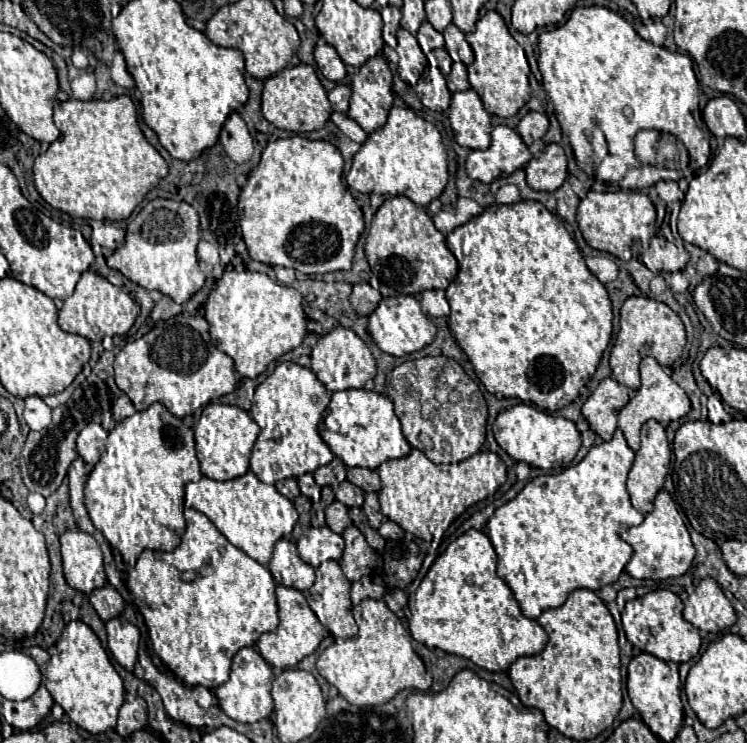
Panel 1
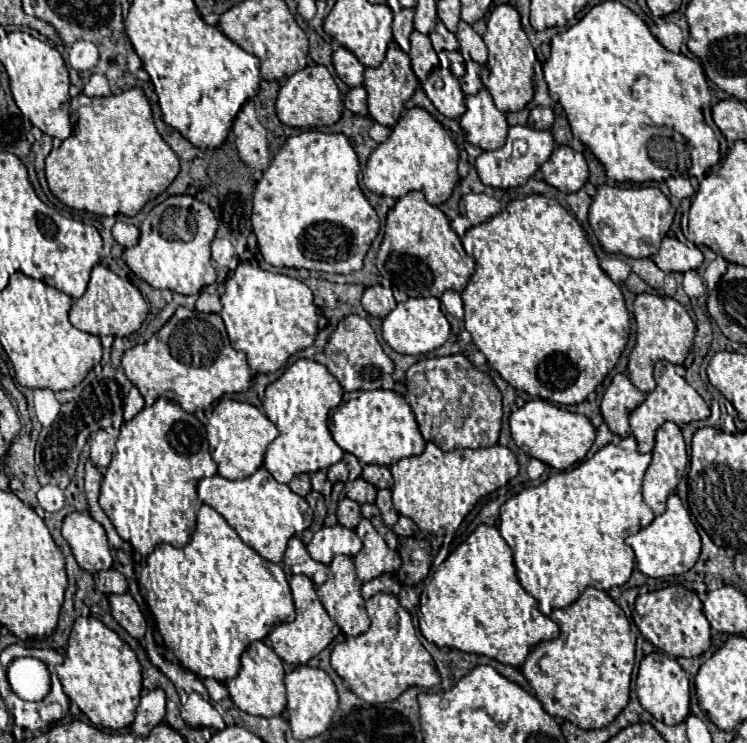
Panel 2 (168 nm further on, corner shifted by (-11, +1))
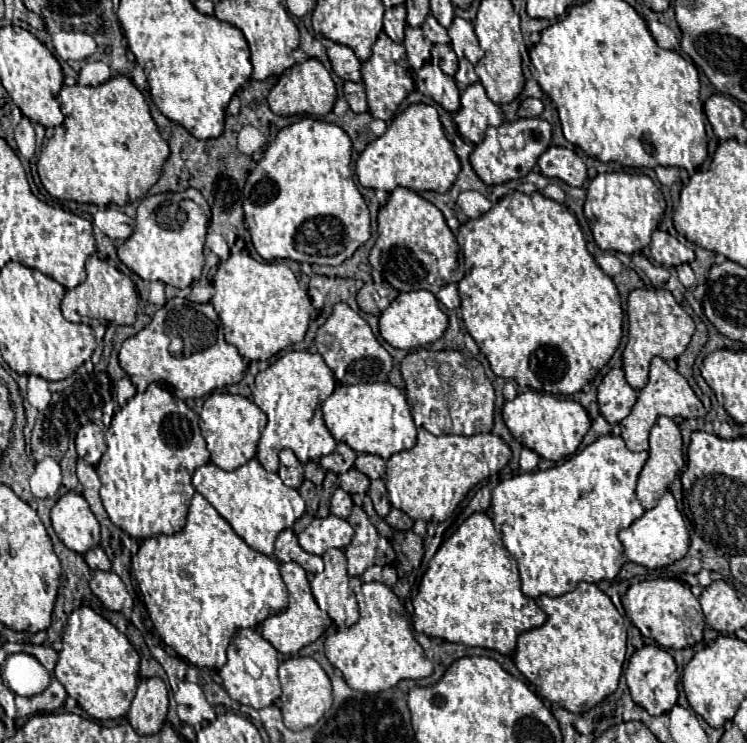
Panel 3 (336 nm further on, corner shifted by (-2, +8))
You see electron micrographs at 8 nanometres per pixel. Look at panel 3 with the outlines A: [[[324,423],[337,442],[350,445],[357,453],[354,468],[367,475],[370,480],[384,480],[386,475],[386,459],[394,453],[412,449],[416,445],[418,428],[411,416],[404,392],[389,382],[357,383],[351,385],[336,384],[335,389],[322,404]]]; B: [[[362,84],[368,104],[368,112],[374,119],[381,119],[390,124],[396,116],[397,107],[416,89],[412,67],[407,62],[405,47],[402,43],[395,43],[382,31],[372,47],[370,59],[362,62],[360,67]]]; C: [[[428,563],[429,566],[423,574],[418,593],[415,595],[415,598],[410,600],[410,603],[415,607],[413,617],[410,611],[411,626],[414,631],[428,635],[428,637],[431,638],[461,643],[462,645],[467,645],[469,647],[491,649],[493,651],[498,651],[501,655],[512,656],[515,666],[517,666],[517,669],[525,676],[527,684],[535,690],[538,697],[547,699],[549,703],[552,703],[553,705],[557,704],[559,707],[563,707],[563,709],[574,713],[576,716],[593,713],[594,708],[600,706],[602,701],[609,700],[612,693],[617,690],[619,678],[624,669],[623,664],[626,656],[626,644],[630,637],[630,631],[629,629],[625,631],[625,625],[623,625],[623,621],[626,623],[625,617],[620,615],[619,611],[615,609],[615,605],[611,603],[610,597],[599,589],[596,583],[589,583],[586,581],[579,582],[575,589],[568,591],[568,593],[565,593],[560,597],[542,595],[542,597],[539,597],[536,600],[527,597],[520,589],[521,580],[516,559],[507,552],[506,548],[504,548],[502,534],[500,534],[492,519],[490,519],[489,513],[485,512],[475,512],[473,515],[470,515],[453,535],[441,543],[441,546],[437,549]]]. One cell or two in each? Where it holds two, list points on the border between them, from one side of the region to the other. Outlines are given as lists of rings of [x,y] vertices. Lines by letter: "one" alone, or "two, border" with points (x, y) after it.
A: two, border (357, 454), (369, 452), (377, 454), (385, 460)
B: one
C: two, border (536, 600), (546, 618), (539, 626), (525, 630), (516, 639), (512, 656)

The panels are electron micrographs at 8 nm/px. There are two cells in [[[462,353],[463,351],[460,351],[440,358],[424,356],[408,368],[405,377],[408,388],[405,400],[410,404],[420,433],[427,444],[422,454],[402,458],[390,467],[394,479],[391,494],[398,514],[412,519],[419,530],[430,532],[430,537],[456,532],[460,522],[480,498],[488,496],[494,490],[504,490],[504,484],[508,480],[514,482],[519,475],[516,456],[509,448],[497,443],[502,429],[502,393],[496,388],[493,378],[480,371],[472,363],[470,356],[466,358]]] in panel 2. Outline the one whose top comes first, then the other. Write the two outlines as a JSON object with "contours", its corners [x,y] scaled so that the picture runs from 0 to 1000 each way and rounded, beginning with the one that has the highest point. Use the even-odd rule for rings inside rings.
{"contours":[[[[620,472],[594,480],[568,479],[552,490],[544,501],[542,517],[546,522],[542,538],[554,555],[562,583],[569,595],[578,595],[590,606],[608,603],[651,603],[665,598],[672,577],[673,537],[672,529],[664,522],[660,509],[643,499],[629,479],[624,482]]],[[[572,595],[565,611],[538,616],[522,633],[527,645],[523,658],[527,684],[533,692],[552,699],[561,713],[576,716],[576,723],[610,716],[616,703],[643,670],[661,659],[675,659],[675,651],[680,646],[688,649],[695,639],[691,614],[681,603],[667,596],[651,603],[608,603],[596,607]]]]}

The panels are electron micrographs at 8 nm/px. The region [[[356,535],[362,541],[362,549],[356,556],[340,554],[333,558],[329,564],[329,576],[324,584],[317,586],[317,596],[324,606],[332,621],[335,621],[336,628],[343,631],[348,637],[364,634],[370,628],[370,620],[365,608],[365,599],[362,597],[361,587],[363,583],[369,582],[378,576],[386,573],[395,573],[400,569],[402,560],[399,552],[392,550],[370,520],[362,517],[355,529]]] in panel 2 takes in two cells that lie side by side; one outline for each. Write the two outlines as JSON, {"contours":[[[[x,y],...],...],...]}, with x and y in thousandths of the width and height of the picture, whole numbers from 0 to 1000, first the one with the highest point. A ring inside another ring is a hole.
{"contours":[[[[485,696],[475,716],[486,732],[482,743],[473,748],[477,775],[482,783],[490,785],[506,775],[529,771],[535,766],[538,754],[534,743],[519,736],[495,700]]],[[[455,746],[446,751],[440,759],[440,775],[434,786],[424,789],[424,802],[434,816],[444,836],[448,836],[450,845],[459,849],[466,857],[487,853],[495,845],[495,834],[489,818],[489,806],[485,803],[482,783],[477,775],[477,766],[473,750]]]]}

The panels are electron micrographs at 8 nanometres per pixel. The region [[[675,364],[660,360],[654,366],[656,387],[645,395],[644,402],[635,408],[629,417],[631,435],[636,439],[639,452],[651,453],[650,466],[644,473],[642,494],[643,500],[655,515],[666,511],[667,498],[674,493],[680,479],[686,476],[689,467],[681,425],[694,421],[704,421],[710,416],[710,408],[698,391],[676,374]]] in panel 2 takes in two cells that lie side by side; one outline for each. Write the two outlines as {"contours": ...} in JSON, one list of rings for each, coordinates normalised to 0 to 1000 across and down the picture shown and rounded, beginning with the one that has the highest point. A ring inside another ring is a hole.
{"contours":[[[[892,485],[878,487],[874,502],[878,521],[863,532],[862,541],[850,549],[842,561],[843,584],[851,591],[853,603],[859,611],[873,610],[878,583],[893,567],[912,573],[922,568],[942,567],[952,557],[949,546],[934,526],[921,517],[916,507],[908,506],[902,497],[904,490]]],[[[893,567],[884,573],[877,588],[877,600],[873,604],[873,619],[870,627],[862,637],[859,665],[861,673],[873,685],[877,693],[892,688],[893,670],[902,664],[910,645],[918,641],[922,629],[922,614],[920,611],[912,575],[904,568]]]]}

